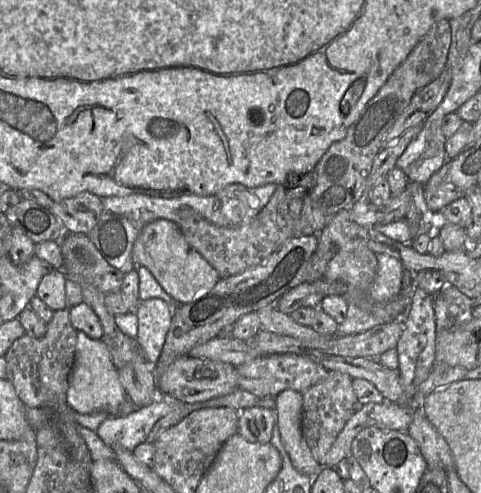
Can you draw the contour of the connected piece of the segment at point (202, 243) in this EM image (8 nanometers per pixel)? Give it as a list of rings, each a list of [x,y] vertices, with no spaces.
[[[278,185],[266,206],[249,222],[236,227],[221,227],[206,220],[193,210],[182,210],[179,213],[177,225],[179,226],[187,243],[197,251],[219,274],[220,278],[228,278],[242,273],[246,269],[261,263],[270,256],[288,239],[302,236],[302,221],[297,219],[285,219],[279,212],[278,206],[287,194],[287,185]]]

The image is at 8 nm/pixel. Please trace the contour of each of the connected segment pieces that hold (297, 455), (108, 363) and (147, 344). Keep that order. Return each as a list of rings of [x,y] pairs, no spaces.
[[[291,389],[283,390],[275,396],[275,402],[276,424],[293,467],[302,474],[315,477],[322,467],[314,458],[302,432],[302,394]]]
[[[77,331],[74,365],[69,377],[67,404],[77,413],[106,412],[117,416],[127,400],[126,392],[120,382],[118,369],[114,366],[110,353],[103,340],[88,337]]]
[[[151,298],[138,303],[134,313],[138,319],[137,341],[147,362],[155,365],[171,327],[173,310],[162,299]]]

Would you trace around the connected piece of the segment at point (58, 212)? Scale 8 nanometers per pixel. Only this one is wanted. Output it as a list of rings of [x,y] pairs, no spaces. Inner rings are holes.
[[[85,191],[54,201],[49,210],[65,231],[89,234],[102,213],[102,199],[96,194]]]

